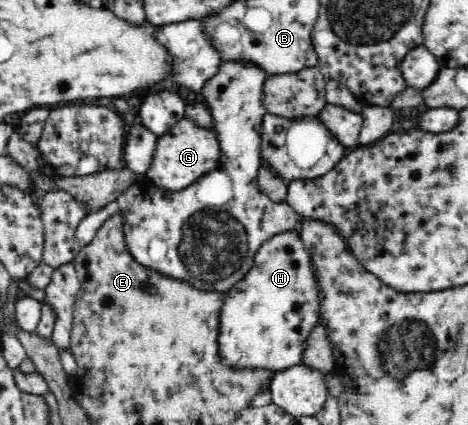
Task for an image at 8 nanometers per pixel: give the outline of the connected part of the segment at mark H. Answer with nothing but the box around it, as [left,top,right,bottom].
[218,229,320,372]

